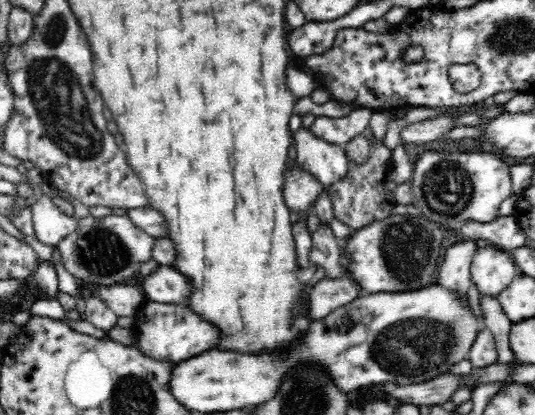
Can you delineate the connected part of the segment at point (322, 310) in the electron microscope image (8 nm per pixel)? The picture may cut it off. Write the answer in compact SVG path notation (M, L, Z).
M350 276L321 277L314 281L310 293L310 316L311 320L320 320L333 310L345 304L353 302L361 296L360 286Z

